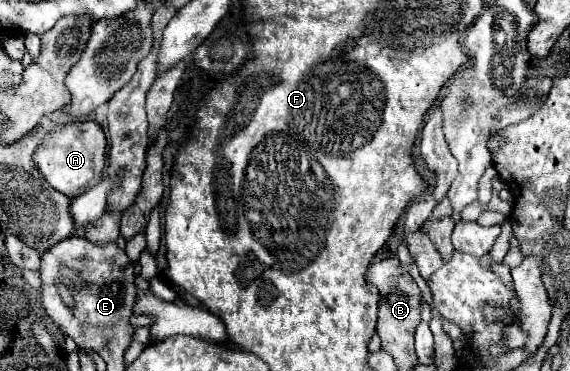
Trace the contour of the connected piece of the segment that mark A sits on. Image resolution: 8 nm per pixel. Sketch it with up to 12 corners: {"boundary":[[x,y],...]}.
{"boundary":[[95,120],[53,128],[37,170],[69,198],[101,180],[105,132]]}

